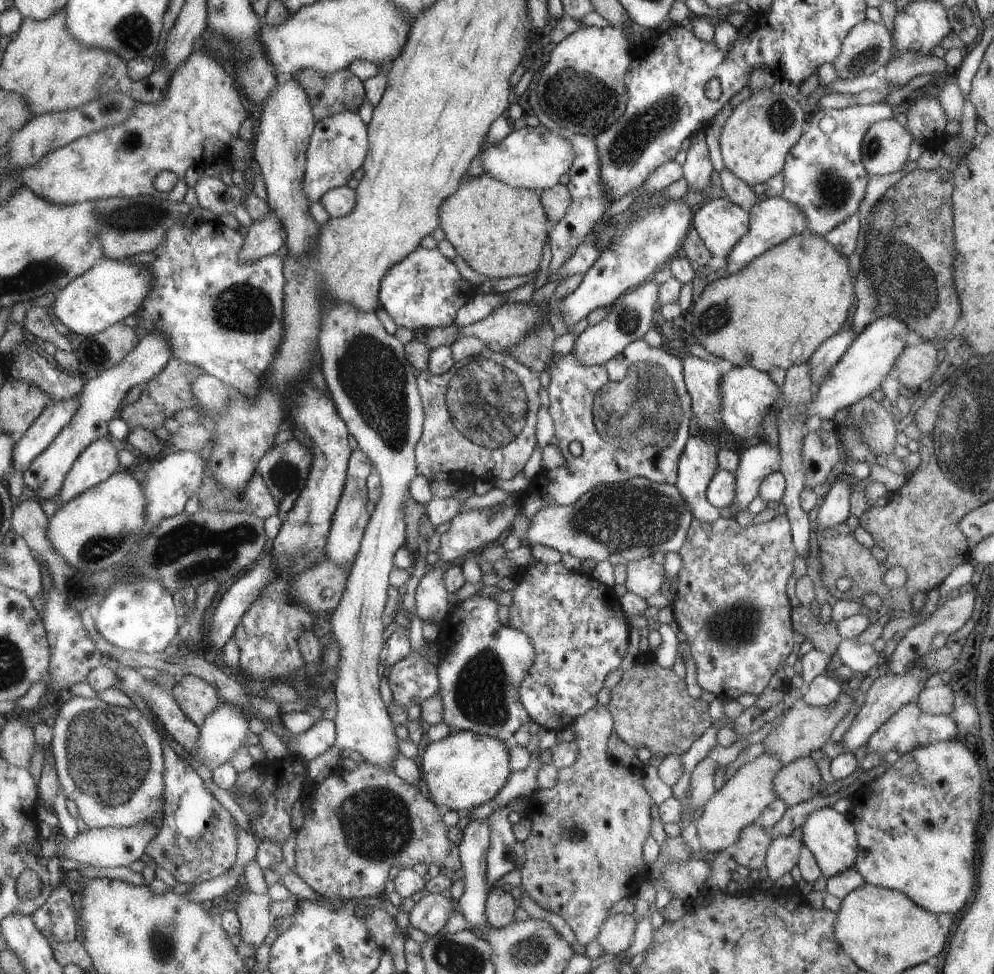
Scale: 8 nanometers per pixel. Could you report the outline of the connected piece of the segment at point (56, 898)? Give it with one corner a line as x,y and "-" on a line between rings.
66,882
53,891
48,903
34,914
36,924
51,942
75,942
80,934
74,892

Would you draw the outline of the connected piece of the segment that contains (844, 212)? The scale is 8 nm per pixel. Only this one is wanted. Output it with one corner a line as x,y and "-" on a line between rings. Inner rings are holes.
880,102
841,109
820,109
812,115
808,130
791,148
787,164
781,172
785,186
781,195
801,208
807,216
808,231
824,236
858,209
860,201
864,199
870,176
863,163
863,136
872,124
901,117
903,110
904,106
900,113
898,106
-
824,116
830,116
836,121
836,128
832,132
820,129
818,122

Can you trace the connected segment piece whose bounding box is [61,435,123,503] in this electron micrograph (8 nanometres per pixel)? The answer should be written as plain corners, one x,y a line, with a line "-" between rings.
110,437
98,438
80,454
61,491
64,503
106,482
123,469
120,465
120,450

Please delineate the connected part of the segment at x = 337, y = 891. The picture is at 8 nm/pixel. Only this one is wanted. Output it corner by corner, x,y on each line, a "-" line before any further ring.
362,762
354,770
347,771
340,766
334,767
330,774
318,783
316,793
313,795
313,802
309,804
305,813
305,819
302,826
296,830
296,846
294,871
314,892
322,897
334,897
335,899
356,900
356,897
382,896
385,892
385,886
388,882
388,871
390,868
400,865
403,867
413,867
418,862
424,864
435,864
442,868
442,872
448,872
453,876
460,870
460,856
458,856
458,846
448,838
448,829
445,822
442,822
442,816
438,814
434,802
430,802
420,789
413,784
408,783
402,777
394,772
384,772
370,763

